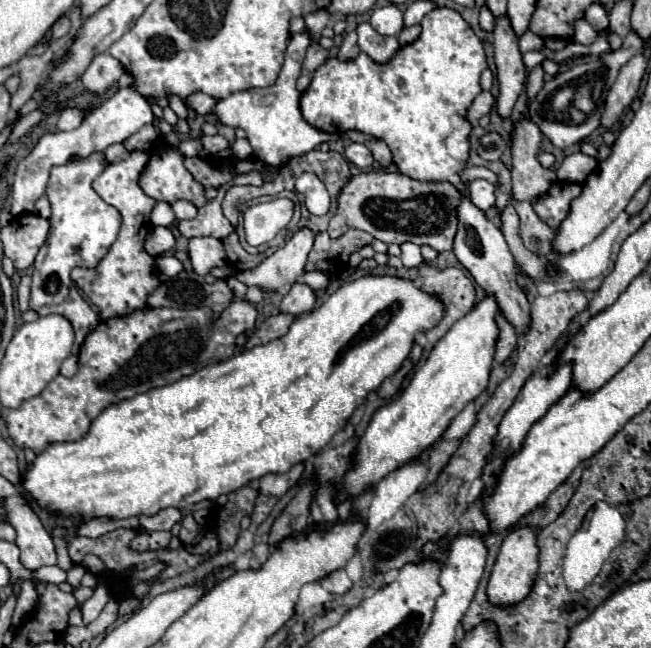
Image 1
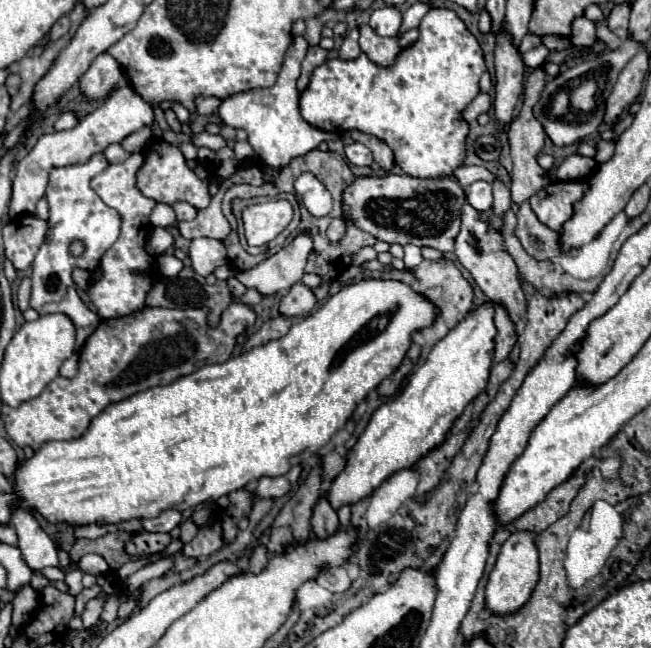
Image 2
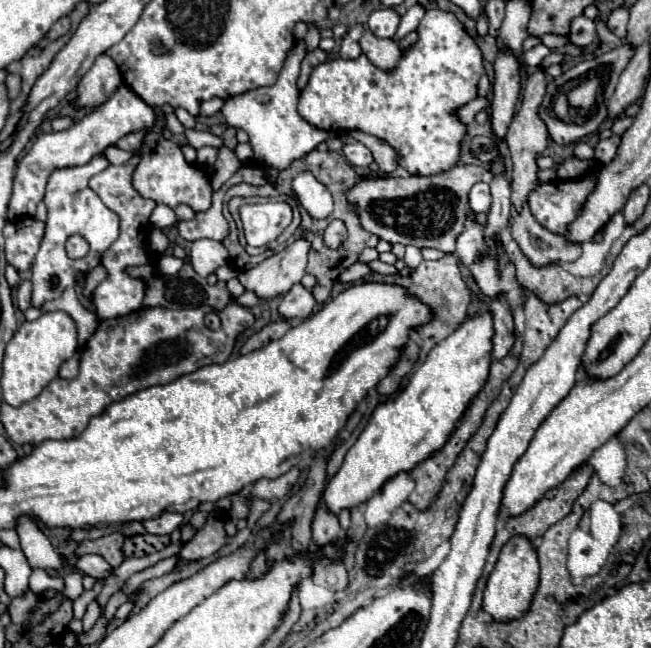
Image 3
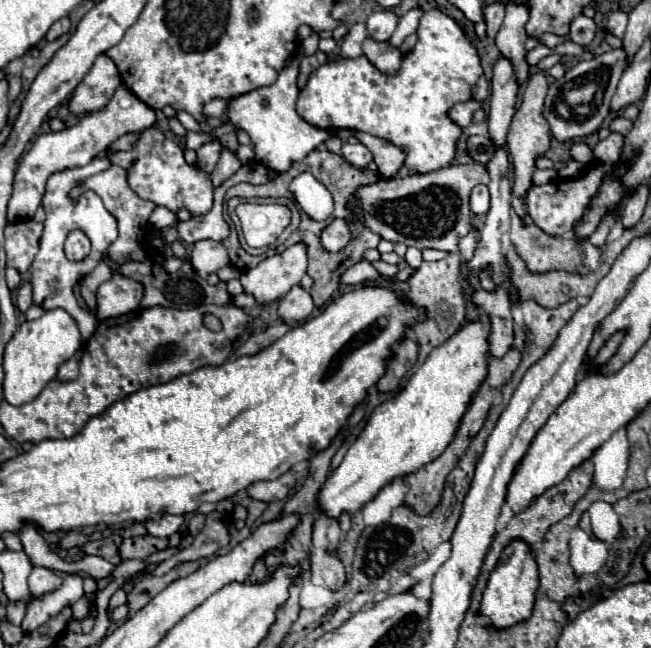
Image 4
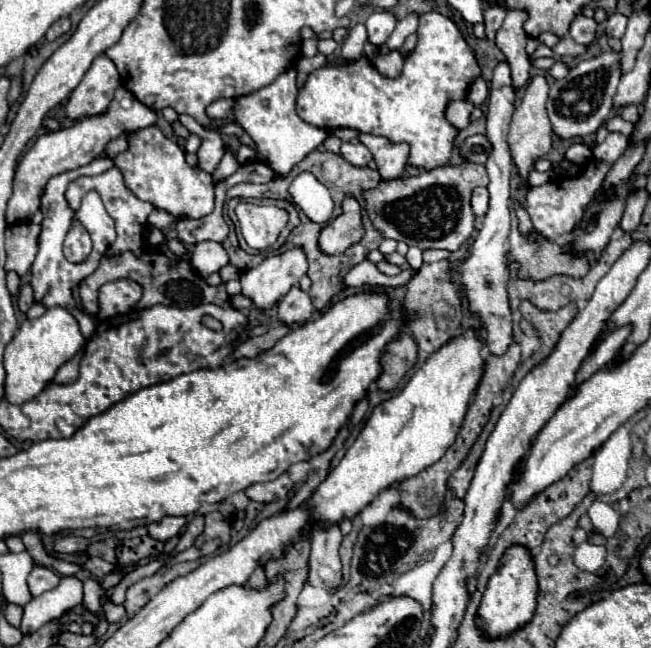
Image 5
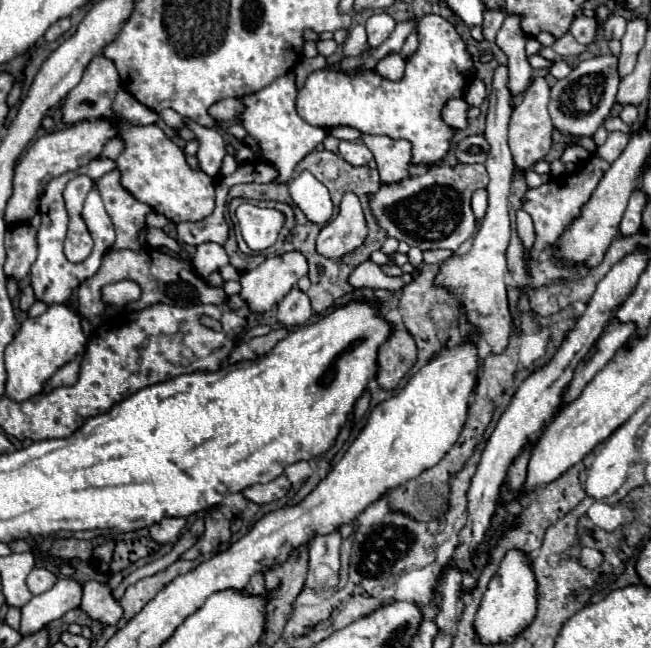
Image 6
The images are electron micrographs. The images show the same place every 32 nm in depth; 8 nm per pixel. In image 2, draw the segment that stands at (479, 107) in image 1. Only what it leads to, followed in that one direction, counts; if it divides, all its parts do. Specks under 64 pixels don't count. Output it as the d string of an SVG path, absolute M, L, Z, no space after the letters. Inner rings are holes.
M478 94L478 96L466 106L466 110L462 112L462 120L466 120L466 122L470 124L470 122L474 122L482 112L488 112L490 106L492 106L490 96L488 96L488 94Z

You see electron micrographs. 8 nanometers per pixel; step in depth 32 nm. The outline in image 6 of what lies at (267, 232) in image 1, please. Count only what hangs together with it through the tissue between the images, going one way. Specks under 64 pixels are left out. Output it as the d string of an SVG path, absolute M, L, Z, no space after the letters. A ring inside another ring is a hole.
M242 203L236 210L236 217L244 242L256 252L270 248L284 226L282 212L250 203Z

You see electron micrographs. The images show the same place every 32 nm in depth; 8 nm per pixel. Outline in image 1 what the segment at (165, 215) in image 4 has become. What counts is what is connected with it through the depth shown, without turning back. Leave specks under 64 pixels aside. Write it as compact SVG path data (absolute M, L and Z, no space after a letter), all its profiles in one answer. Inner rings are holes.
M158 202L154 206L154 212L152 212L152 224L154 226L170 226L170 224L174 224L174 220L176 220L176 216L166 202Z

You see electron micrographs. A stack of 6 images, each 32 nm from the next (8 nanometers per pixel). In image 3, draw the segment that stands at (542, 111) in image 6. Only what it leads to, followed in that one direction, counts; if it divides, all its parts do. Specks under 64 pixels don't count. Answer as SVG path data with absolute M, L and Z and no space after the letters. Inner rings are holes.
M538 70L538 72L530 74L526 78L522 106L516 112L516 116L514 116L514 120L512 120L510 128L508 128L508 134L506 134L506 144L510 148L510 156L512 156L512 164L514 164L514 170L512 170L512 204L514 204L516 212L522 212L522 206L524 206L528 194L538 186L538 180L536 180L536 172L538 172L536 158L548 146L546 124L542 122L542 118L538 118L538 106L542 104L544 94L546 94L546 76L544 76L542 70Z

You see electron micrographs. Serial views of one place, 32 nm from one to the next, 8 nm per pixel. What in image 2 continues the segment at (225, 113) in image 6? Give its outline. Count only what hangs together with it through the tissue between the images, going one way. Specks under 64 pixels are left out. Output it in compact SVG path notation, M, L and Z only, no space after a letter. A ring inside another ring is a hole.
M196 98L196 106L198 106L198 114L210 116L210 114L214 114L218 110L220 100L218 98Z

